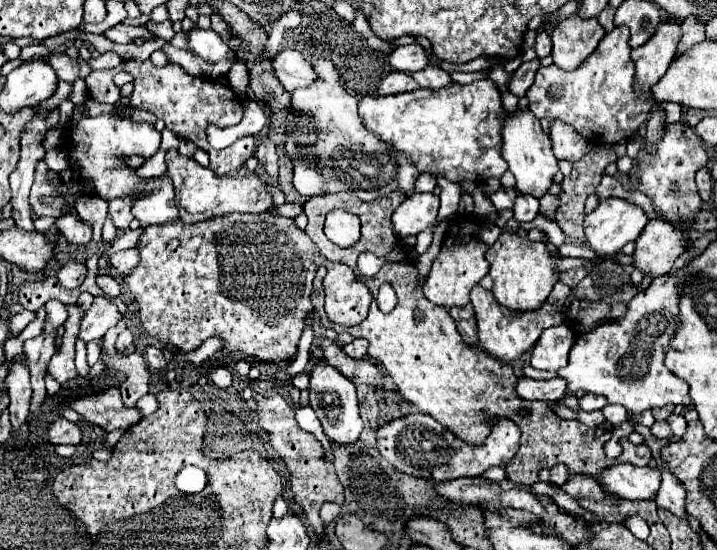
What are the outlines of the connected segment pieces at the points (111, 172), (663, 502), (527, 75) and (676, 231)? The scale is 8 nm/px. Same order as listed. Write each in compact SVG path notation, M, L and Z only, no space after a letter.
M85 102L75 104L73 116L67 122L67 134L71 142L65 142L67 152L67 164L75 178L89 184L95 192L95 196L103 200L113 198L131 198L131 212L141 222L141 226L151 226L157 222L169 222L177 220L177 204L175 204L175 192L173 182L167 176L161 178L141 178L137 176L137 170L127 164L129 156L141 156L143 160L149 160L161 144L161 134L155 130L153 124L147 122L135 122L127 116L119 114L99 114L99 116L87 116Z
M661 458L656 459L657 468L661 470L661 486L657 490L655 502L657 506L677 514L679 518L685 518L685 488L681 486L681 482L667 470L663 468Z
M539 58L531 60L531 62L523 62L513 74L511 74L511 82L507 84L507 90L515 96L525 96L525 92L529 90L529 86L533 84L535 72L539 68Z
M661 218L649 220L635 240L635 266L641 272L649 272L653 278L667 274L675 258L687 250L689 242L689 230L681 230L673 222Z

